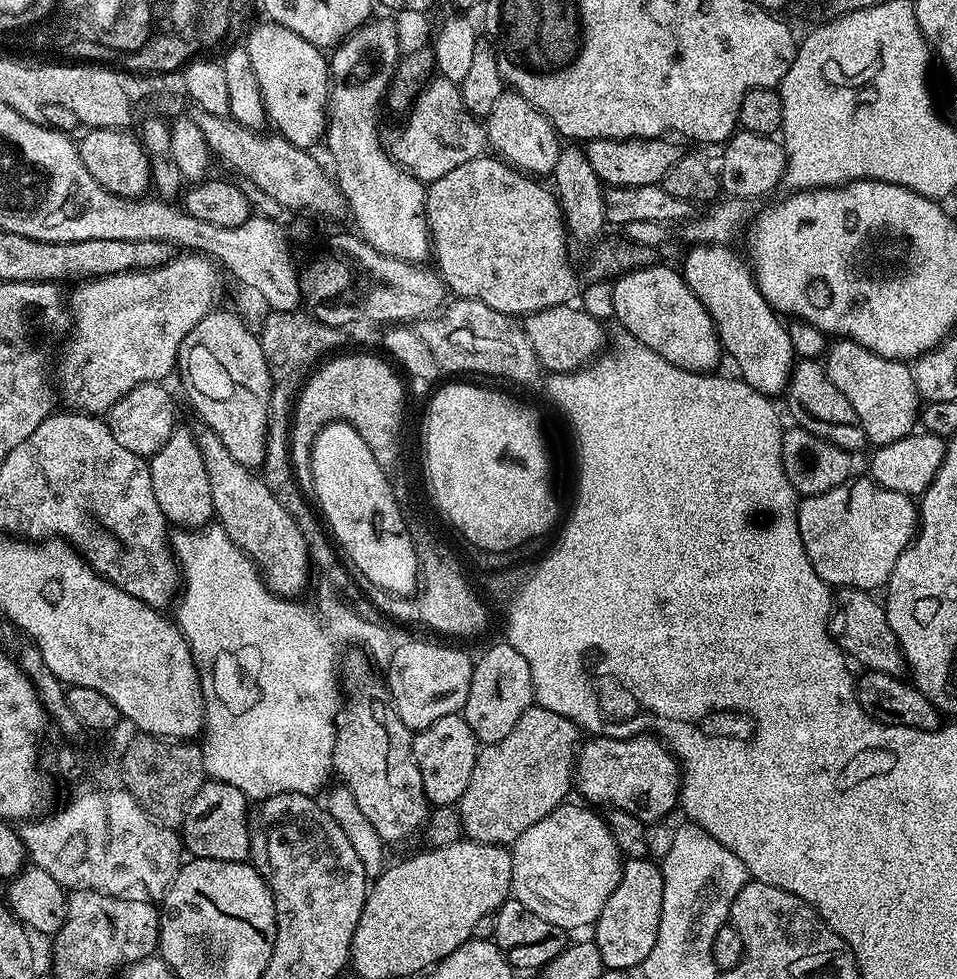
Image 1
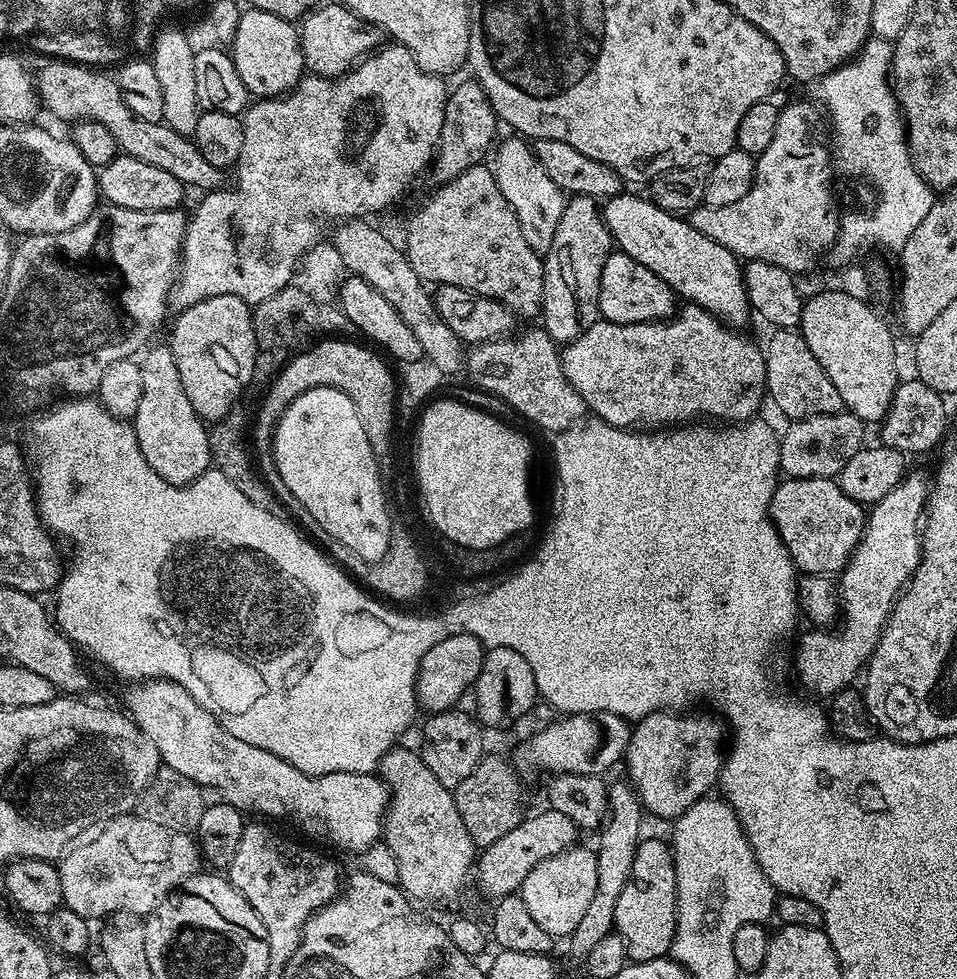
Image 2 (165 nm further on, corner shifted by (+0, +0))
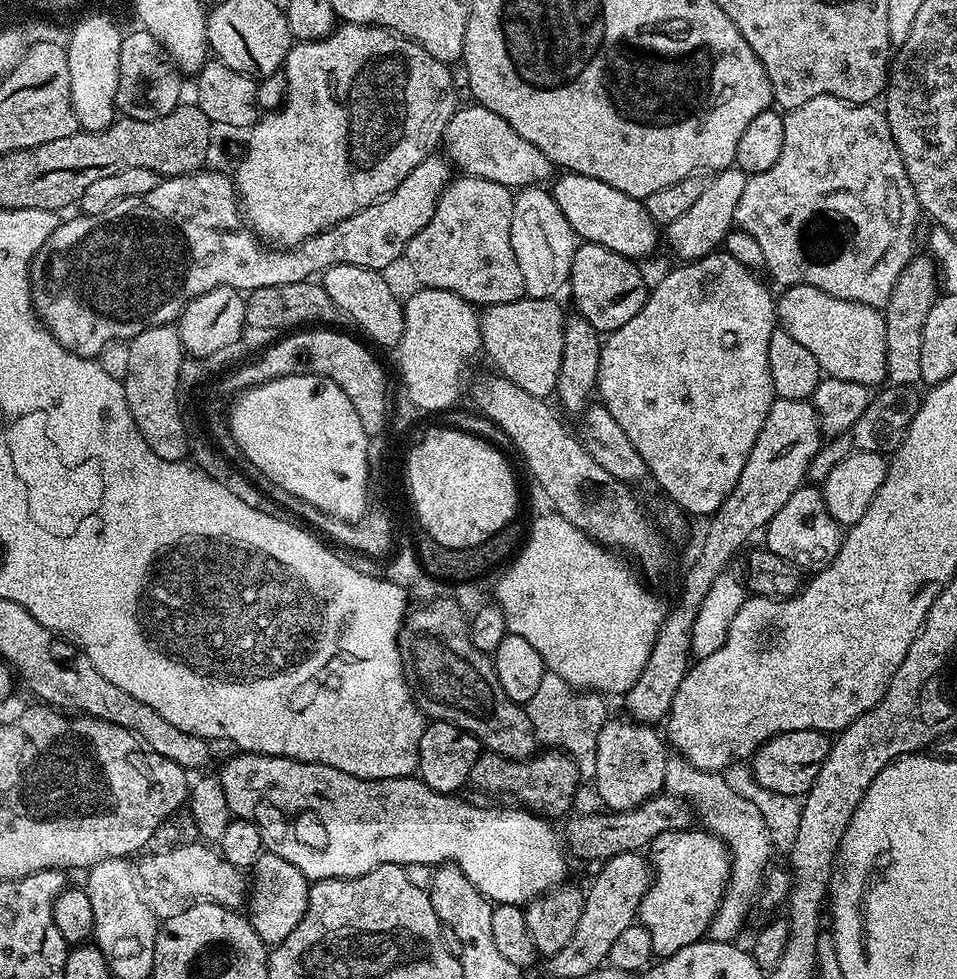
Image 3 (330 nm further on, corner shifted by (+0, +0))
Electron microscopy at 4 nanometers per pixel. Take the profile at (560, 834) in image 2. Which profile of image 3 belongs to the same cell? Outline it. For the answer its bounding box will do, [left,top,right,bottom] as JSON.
[566,794,694,862]

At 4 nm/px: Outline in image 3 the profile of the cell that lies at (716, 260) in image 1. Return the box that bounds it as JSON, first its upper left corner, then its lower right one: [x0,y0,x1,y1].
[550,171,657,258]

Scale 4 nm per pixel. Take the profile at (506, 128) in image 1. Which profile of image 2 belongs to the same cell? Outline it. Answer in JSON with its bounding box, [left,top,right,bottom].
[494,134,566,253]

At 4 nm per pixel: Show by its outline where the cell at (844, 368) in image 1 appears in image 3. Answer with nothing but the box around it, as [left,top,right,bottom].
[776,284,888,390]

